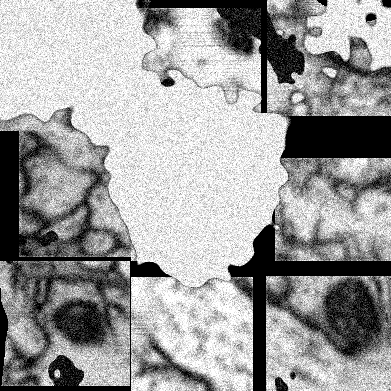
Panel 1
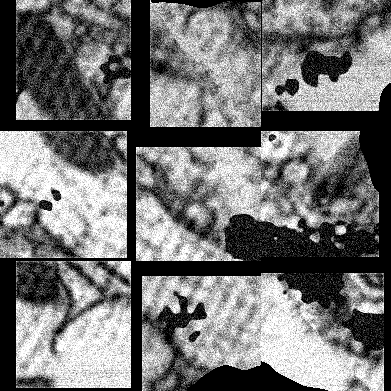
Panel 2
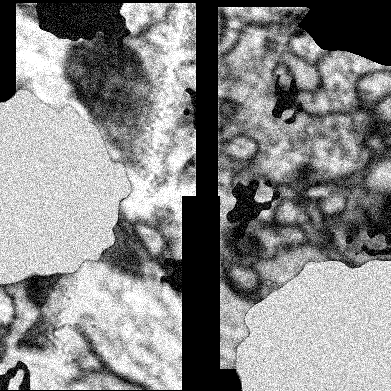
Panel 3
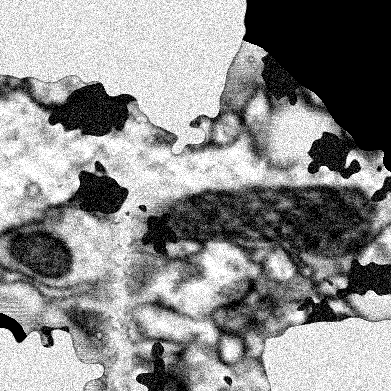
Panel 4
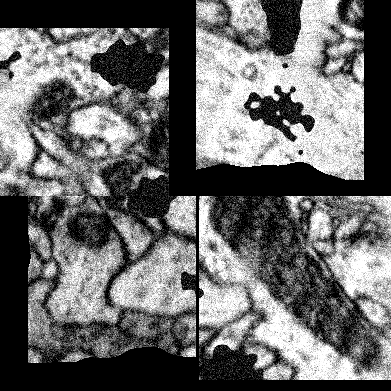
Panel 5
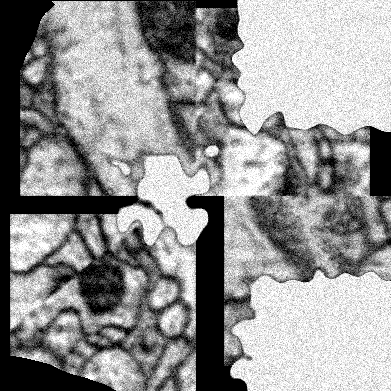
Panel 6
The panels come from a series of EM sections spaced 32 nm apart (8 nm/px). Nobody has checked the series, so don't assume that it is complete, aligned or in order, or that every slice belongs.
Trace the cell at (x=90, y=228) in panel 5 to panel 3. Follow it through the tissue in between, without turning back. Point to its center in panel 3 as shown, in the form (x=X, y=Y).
(x=25, y=352)

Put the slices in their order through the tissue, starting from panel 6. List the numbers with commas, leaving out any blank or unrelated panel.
6, 2, 1, 3, 4, 5

